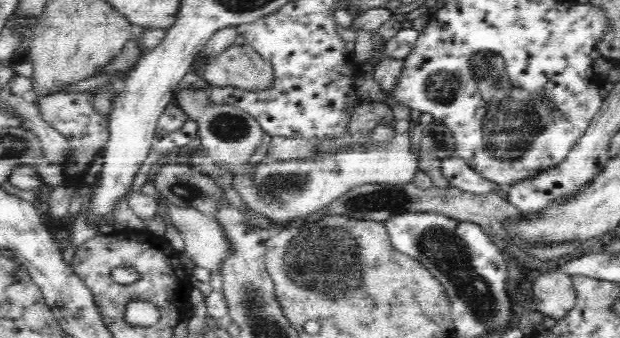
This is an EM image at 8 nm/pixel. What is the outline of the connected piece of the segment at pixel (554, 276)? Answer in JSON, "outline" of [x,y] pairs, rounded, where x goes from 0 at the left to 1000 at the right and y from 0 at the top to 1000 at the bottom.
{"outline":[[[905,799],[879,805],[863,825],[860,855],[860,917],[903,947],[924,914],[931,879],[923,820]]]}

